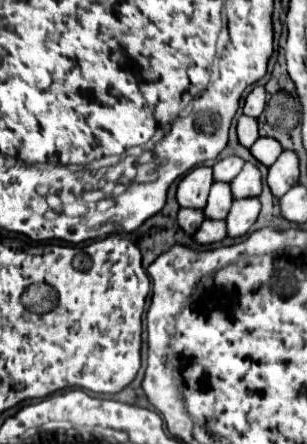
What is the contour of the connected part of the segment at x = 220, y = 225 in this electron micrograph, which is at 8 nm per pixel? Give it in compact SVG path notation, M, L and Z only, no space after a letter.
M204 220L202 226L198 228L198 232L192 236L192 240L196 244L200 244L200 246L208 246L208 244L220 242L226 236L224 228L226 228L224 220Z

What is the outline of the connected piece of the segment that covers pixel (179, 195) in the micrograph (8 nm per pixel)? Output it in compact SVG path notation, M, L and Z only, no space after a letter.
M200 166L194 168L192 172L188 172L180 184L178 184L178 192L176 192L176 200L180 204L180 208L204 208L206 206L206 198L212 186L212 168Z

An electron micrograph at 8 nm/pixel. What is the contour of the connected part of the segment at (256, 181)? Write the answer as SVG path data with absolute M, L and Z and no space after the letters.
M252 162L244 164L242 172L230 182L230 188L232 188L234 200L260 196L260 192L262 192L262 174L260 174L258 166L252 164Z

